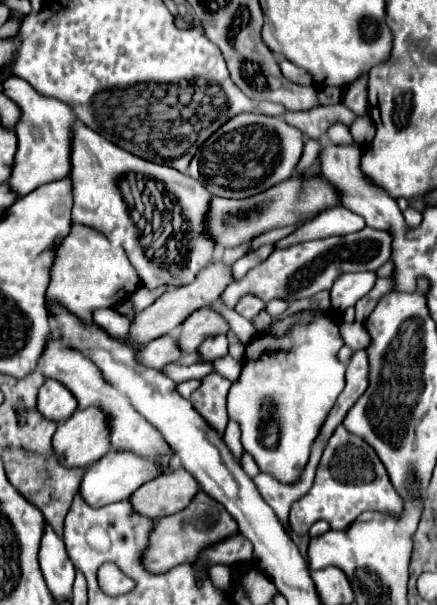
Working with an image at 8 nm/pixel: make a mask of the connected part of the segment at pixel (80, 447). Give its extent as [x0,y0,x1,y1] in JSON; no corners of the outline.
[52,408,110,468]

